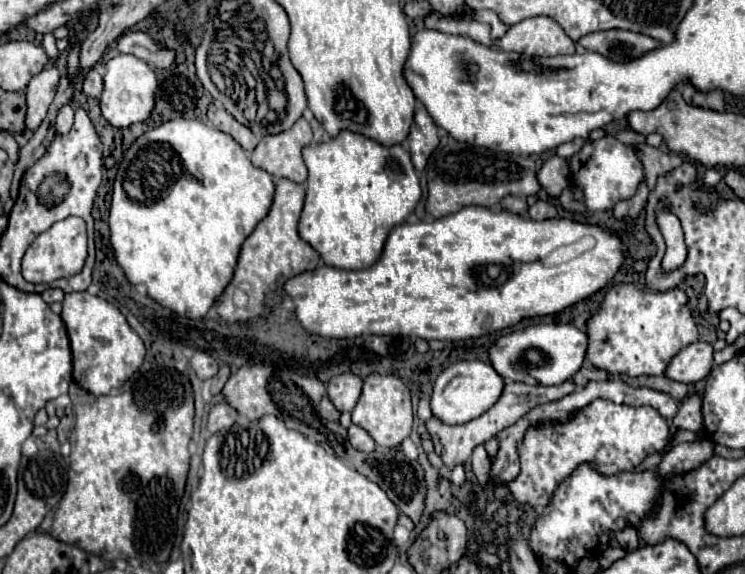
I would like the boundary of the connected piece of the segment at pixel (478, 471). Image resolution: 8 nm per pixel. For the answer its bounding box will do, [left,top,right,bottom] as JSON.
[472,446,490,486]

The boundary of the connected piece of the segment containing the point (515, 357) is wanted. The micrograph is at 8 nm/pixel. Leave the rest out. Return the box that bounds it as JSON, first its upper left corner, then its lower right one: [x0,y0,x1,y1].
[488,324,588,386]

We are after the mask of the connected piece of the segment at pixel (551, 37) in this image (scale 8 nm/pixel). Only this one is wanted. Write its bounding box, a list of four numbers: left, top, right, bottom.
[498,16,574,56]

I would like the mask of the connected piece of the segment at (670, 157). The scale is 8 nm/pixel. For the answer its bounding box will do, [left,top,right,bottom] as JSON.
[636,144,684,190]

